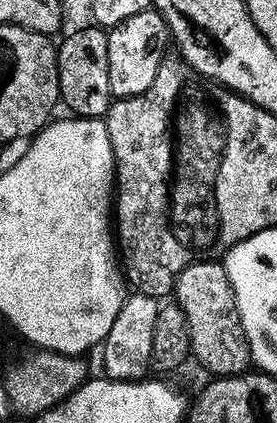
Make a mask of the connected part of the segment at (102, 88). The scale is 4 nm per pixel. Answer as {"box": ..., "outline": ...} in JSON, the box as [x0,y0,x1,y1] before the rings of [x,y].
{"box":[57,25,113,119],"outline":[[[94,25],[75,31],[62,44],[58,44],[57,81],[62,106],[67,106],[72,116],[81,119],[103,119],[110,109],[113,96],[109,89],[109,41],[107,31]]]}

